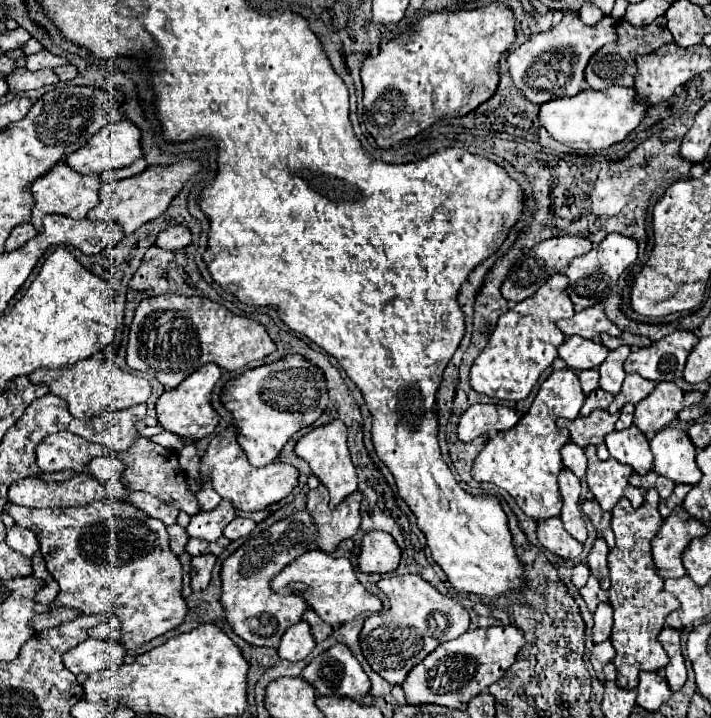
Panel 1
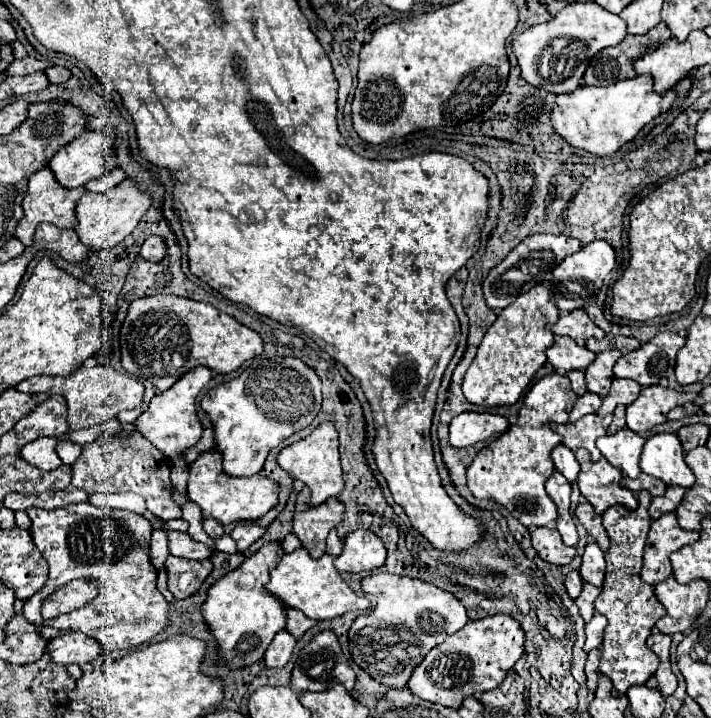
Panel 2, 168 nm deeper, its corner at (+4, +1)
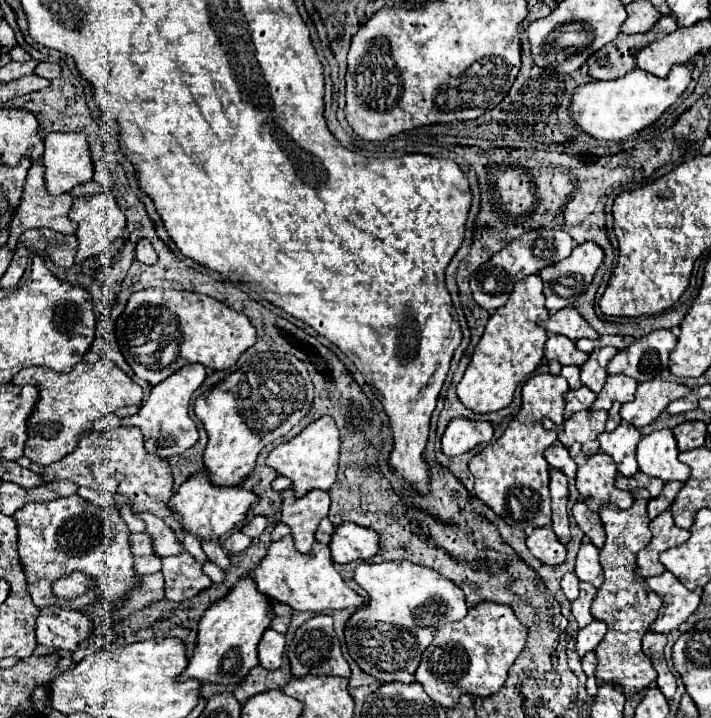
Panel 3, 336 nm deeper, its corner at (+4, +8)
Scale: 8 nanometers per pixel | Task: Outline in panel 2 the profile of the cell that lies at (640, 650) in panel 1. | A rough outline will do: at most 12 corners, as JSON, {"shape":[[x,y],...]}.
{"shape":[[653,496],[603,512],[611,538],[595,610],[609,620],[599,672],[617,694],[659,658],[645,640],[667,610],[639,576]]}

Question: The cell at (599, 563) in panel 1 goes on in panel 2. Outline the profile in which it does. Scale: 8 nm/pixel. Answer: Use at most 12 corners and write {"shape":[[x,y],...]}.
{"shape":[[595,542],[587,544],[579,574],[593,586],[603,584],[605,560]]}

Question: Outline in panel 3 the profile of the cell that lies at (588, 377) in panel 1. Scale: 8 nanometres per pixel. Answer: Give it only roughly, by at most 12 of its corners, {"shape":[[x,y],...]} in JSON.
{"shape":[[563,367],[571,389],[581,387],[579,367]]}

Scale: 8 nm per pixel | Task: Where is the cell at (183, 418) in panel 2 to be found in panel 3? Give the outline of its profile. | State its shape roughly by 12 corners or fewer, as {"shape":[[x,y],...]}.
{"shape":[[199,363],[151,389],[139,413],[145,449],[161,459],[199,439],[189,401],[205,381]]}

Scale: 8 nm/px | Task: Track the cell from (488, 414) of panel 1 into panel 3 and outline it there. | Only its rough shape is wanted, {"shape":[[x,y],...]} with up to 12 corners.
{"shape":[[453,419],[441,451],[455,457],[493,437],[489,421]]}

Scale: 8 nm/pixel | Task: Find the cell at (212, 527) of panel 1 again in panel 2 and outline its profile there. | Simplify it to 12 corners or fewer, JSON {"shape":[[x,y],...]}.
{"shape":[[227,534],[215,538],[215,548],[227,554],[237,552],[235,540]]}

